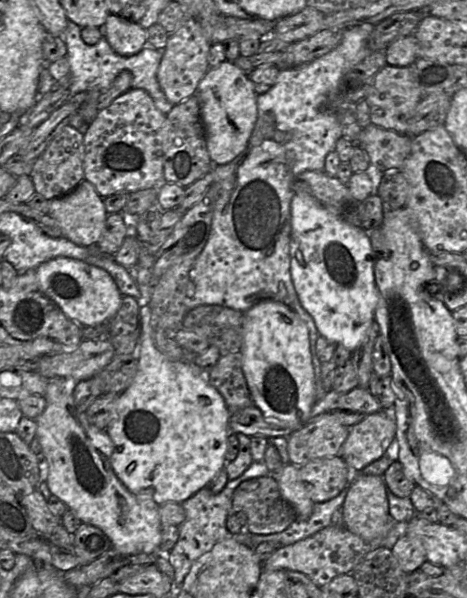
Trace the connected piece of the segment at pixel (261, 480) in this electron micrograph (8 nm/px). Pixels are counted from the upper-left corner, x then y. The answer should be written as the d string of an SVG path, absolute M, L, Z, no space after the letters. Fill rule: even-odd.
M270 475L248 479L235 489L230 514L239 511L247 514L247 531L250 534L279 533L296 520L277 481Z

